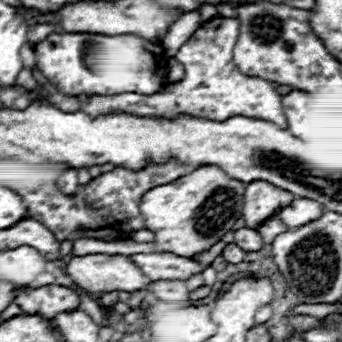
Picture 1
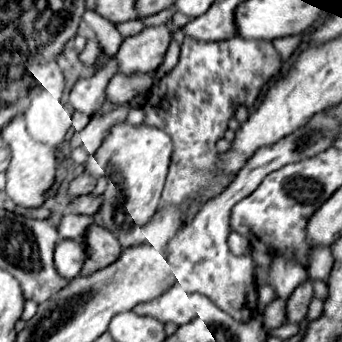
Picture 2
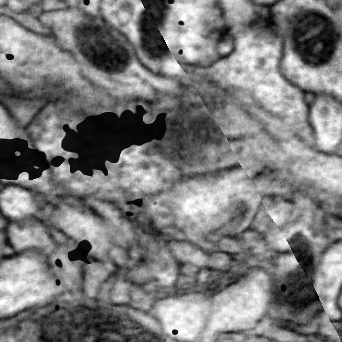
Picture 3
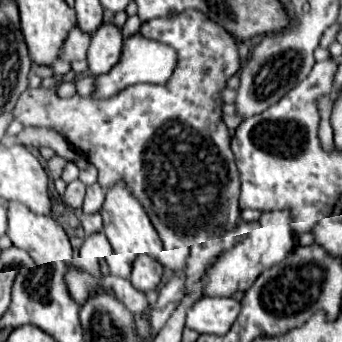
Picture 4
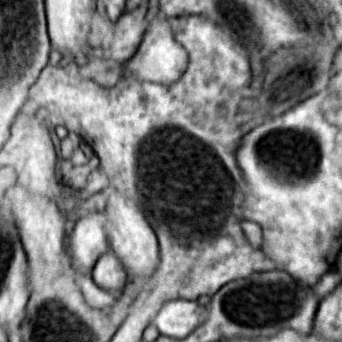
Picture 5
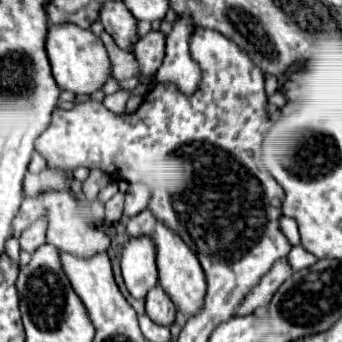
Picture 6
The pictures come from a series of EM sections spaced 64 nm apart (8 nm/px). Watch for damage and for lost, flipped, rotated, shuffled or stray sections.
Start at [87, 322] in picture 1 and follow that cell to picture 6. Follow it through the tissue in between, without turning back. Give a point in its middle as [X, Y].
[124, 67]

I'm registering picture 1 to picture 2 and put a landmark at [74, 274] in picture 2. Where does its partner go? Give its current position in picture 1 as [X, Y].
[301, 199]

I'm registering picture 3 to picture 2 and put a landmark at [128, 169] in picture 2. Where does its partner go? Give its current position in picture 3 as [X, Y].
[209, 216]

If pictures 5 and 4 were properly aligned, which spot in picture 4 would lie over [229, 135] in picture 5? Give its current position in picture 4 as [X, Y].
[223, 124]

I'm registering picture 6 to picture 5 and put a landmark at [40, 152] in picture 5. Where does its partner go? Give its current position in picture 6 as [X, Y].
[59, 205]

